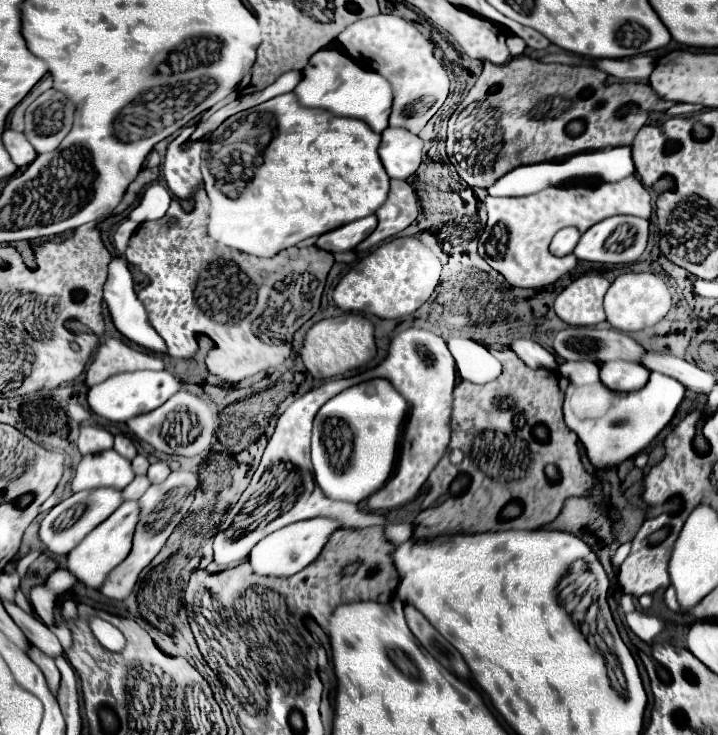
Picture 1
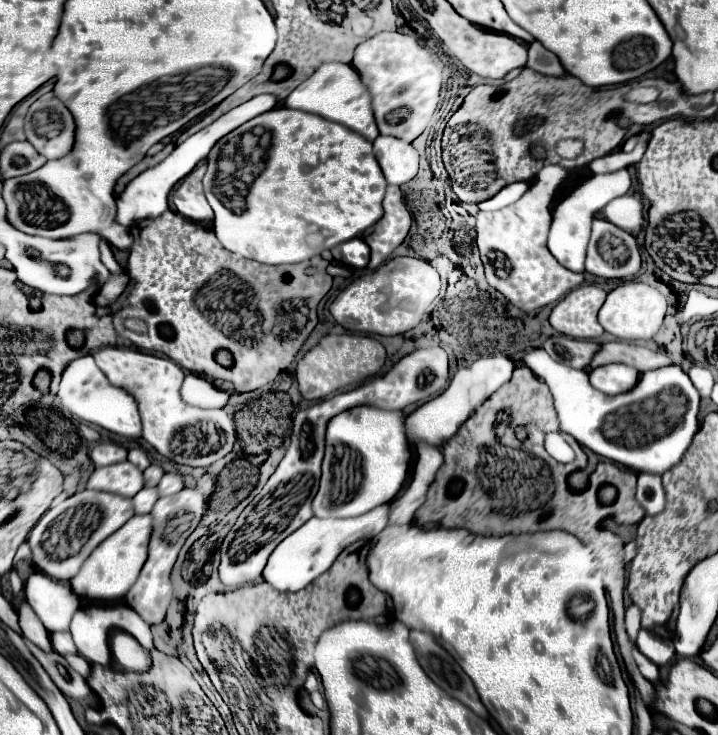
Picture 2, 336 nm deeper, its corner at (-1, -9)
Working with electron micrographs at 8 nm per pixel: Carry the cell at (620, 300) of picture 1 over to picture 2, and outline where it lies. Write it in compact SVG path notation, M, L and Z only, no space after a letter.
M628 281L608 293L606 303L602 305L602 309L598 313L598 321L608 333L612 333L618 339L624 339L624 341L652 339L658 333L658 329L662 327L666 307L668 307L668 303L658 289L654 289L646 283L640 283L640 281Z

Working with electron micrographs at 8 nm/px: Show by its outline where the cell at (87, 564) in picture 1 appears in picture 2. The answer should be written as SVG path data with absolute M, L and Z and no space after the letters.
M134 515L110 541L102 541L90 555L90 561L82 565L78 575L70 581L72 591L88 599L122 599L126 591L138 579L138 573L146 561L146 549L152 533L152 515Z

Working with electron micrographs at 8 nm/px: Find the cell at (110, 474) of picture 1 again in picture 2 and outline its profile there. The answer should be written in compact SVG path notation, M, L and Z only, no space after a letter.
M130 461L98 467L94 469L94 473L86 483L86 489L110 491L122 497L134 497L142 487L144 487L142 471Z

